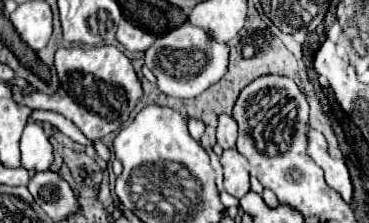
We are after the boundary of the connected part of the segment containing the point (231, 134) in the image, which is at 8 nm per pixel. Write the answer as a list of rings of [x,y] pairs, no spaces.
[[[219,115],[219,125],[217,125],[217,143],[223,149],[235,149],[237,143],[237,123],[229,115]]]

